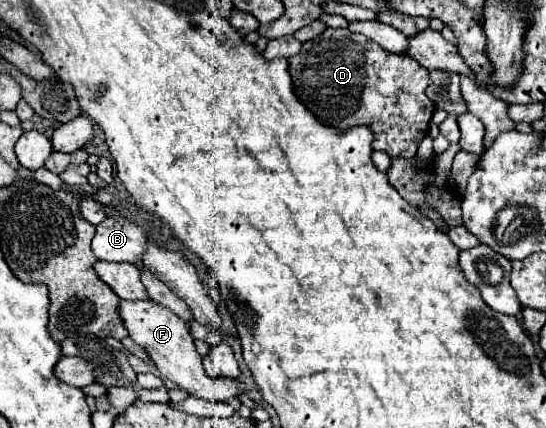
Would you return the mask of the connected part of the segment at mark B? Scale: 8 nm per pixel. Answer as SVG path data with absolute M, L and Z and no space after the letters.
M105 217L97 225L97 233L91 241L93 255L99 261L127 261L139 263L145 251L145 233L133 221L121 217Z

